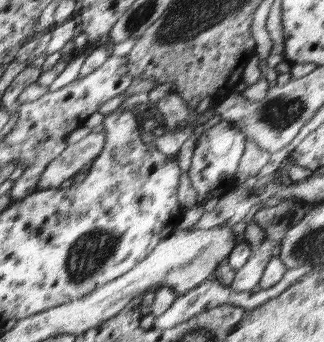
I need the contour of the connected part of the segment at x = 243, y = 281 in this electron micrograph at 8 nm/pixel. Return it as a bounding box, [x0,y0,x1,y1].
[230,238,274,292]

